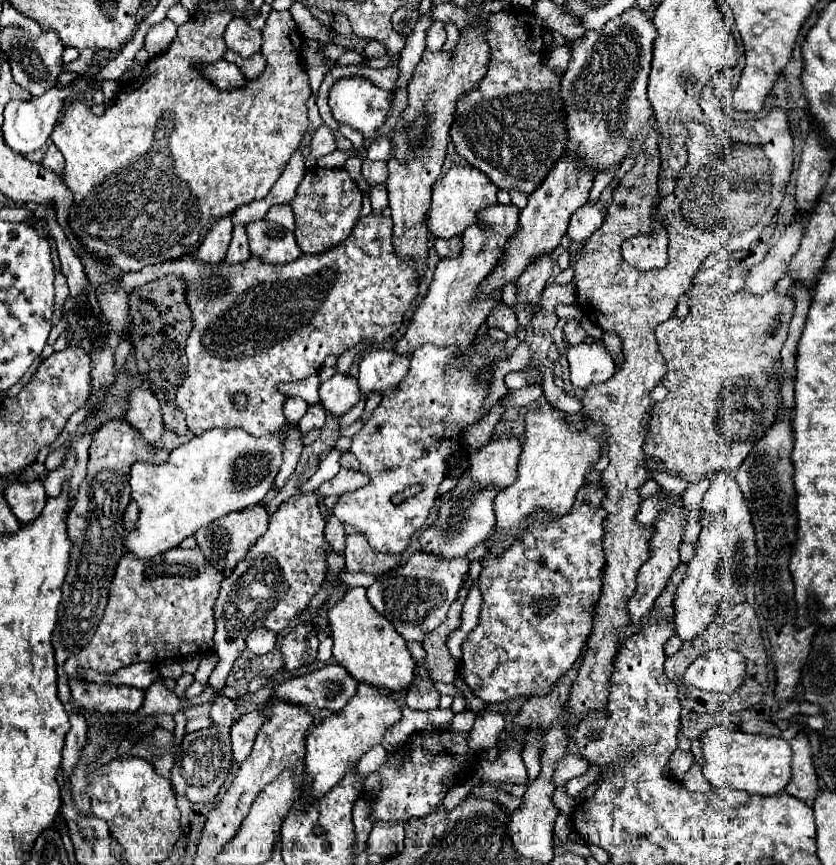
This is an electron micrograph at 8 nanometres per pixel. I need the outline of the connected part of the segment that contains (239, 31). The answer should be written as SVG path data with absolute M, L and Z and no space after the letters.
M232 19L224 31L224 39L228 49L240 53L242 57L250 57L260 51L262 45L262 31L252 29L246 21Z

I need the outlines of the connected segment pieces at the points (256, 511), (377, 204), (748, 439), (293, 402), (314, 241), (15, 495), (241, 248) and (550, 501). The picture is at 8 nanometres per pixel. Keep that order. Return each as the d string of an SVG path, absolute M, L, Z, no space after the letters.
M246 507L246 511L238 511L234 515L224 515L210 523L210 527L202 527L194 533L198 547L204 551L208 563L220 571L232 571L238 561L242 561L248 549L266 533L268 529L268 507Z
M376 185L370 191L370 203L372 203L372 211L380 213L384 207L388 207L388 193L384 189L384 185Z
M728 271L724 273L714 283L694 283L686 293L690 313L684 319L670 317L656 329L658 347L668 365L668 373L662 379L668 395L650 413L644 453L666 463L666 469L678 477L706 475L712 471L726 473L740 467L754 449L754 443L774 425L780 411L776 375L780 369L780 349L788 337L796 301L790 291L778 293L770 289L762 295L752 295L746 289L734 291L726 279Z
M290 397L283 405L284 417L286 417L286 425L296 425L300 421L300 417L306 413L308 405L304 399L300 397Z
M310 167L306 169L296 197L290 203L296 219L296 241L298 247L304 253L324 253L332 247L336 247L342 239L346 239L356 221L358 213L362 209L362 193L356 185L356 181L350 179L348 171L344 169L322 169L322 167Z
M12 481L6 487L4 493L12 513L26 525L32 523L44 509L46 505L46 493L44 493L44 485L40 481L30 481L30 483L22 483L22 481Z
M238 225L232 231L232 241L226 253L226 261L228 263L242 263L250 257L250 249L248 249L248 237L246 237L246 227Z
M550 403L534 407L526 413L526 427L522 439L522 453L518 463L516 481L502 489L494 499L496 525L500 527L500 535L490 547L490 553L498 555L524 531L526 517L534 509L544 509L552 517L564 515L572 509L574 497L578 489L584 485L586 475L592 471L594 463L602 455L600 437L590 435L586 431L576 431L566 415Z

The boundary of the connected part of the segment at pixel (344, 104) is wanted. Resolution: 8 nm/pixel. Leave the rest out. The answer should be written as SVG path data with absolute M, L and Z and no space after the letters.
M344 77L332 85L328 105L338 123L346 123L346 125L354 127L356 131L360 131L364 137L372 137L374 131L378 127L382 127L384 117L390 109L388 97L390 97L388 91L382 91L380 87L376 87L372 81L368 81L364 77Z

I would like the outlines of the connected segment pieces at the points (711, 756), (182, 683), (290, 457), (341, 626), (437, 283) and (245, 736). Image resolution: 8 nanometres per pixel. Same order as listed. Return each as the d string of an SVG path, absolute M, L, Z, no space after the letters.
M716 725L702 735L702 753L704 753L704 777L716 789L738 789L750 795L778 795L790 783L790 763L792 749L780 737L768 735L748 735L738 731L734 725Z
M184 673L180 679L178 679L178 683L176 683L176 687L174 687L174 693L178 695L178 699L180 699L180 703L188 703L190 699L186 697L186 689L192 685L192 681L194 681L194 677L192 675L188 675L188 673Z
M286 439L286 443L284 443L284 463L278 471L274 489L282 489L284 483L290 479L290 475L296 469L296 463L300 459L300 453L302 453L302 441L300 439Z
M348 589L338 605L328 611L330 635L334 639L334 659L342 665L356 681L370 683L374 687L386 687L388 691L400 693L414 681L416 661L412 659L406 641L398 635L394 625L374 611L366 601L366 589Z
M494 205L478 213L480 221L490 225L468 227L462 233L462 243L464 243L462 255L456 259L440 259L434 271L432 283L428 287L428 293L418 305L404 337L396 343L395 351L412 353L424 343L434 343L438 347L448 347L448 345L458 345L460 349L468 347L468 343L458 341L458 333L466 333L468 339L476 335L478 327L486 323L486 317L490 315L490 311L502 303L502 291L494 291L482 297L480 285L490 275L490 271L494 271L494 267L498 265L498 259L502 259L502 251L506 251L508 239L518 229L518 215L520 215L520 209L514 205Z
M254 709L246 715L242 715L234 725L232 725L232 751L234 751L234 761L244 761L250 751L252 745L256 741L258 729L264 723L264 715L260 709Z

